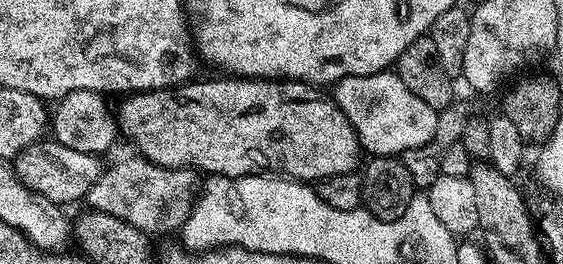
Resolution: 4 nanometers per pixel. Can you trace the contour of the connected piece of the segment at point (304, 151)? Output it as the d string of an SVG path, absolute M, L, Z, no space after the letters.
M223 76L224 78L212 78L209 82L189 81L175 88L166 90L149 90L147 92L136 92L118 106L118 126L128 138L137 146L139 153L145 158L151 159L160 165L173 168L195 168L208 176L223 176L225 178L244 178L248 174L259 174L271 172L276 176L287 176L293 180L315 180L326 176L338 176L339 174L351 174L361 165L360 154L362 147L360 138L356 135L356 129L350 124L350 120L342 112L335 100L323 94L323 89L306 82L294 82L291 80L273 80L271 78L242 78L239 76Z

